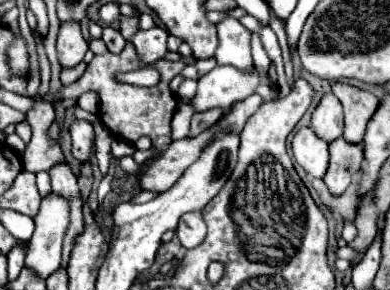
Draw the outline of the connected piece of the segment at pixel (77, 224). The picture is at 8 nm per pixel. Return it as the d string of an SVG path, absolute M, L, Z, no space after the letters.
M67 164L53 166L49 170L49 176L51 176L53 194L57 194L57 196L61 196L69 202L69 218L71 220L69 220L69 226L67 226L67 232L65 232L65 238L63 238L63 260L61 260L61 266L67 268L71 250L75 248L75 240L85 230L83 200L81 200L81 192L79 192L79 186L77 186L77 178Z

